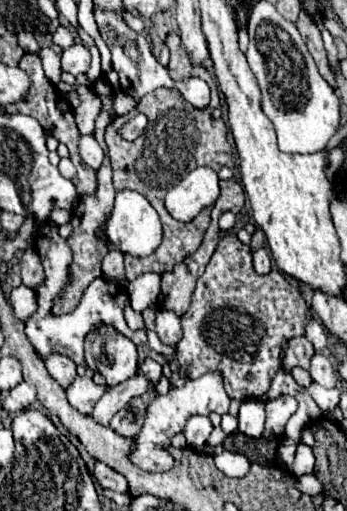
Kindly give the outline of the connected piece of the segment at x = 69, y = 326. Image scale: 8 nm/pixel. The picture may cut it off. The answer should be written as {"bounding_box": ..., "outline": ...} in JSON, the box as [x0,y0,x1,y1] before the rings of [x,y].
{"bounding_box":[26,279,148,363],"outline":[[[94,279],[88,285],[86,293],[84,293],[82,301],[76,305],[76,309],[66,313],[66,315],[54,315],[52,313],[54,305],[48,305],[48,303],[50,303],[50,299],[54,301],[54,297],[48,297],[48,293],[50,293],[50,283],[42,283],[40,289],[36,291],[36,295],[38,295],[38,311],[26,321],[26,335],[28,335],[30,343],[34,345],[34,349],[38,351],[40,357],[44,357],[48,353],[62,353],[62,355],[70,357],[74,363],[84,363],[84,339],[92,329],[98,329],[100,325],[114,327],[118,333],[122,333],[124,337],[134,341],[140,349],[144,347],[142,355],[146,355],[146,351],[148,351],[146,333],[144,331],[132,331],[124,321],[122,309],[128,303],[128,297],[126,297],[124,289],[116,287],[116,293],[114,293],[114,289],[108,291],[108,281],[106,279]]]}

